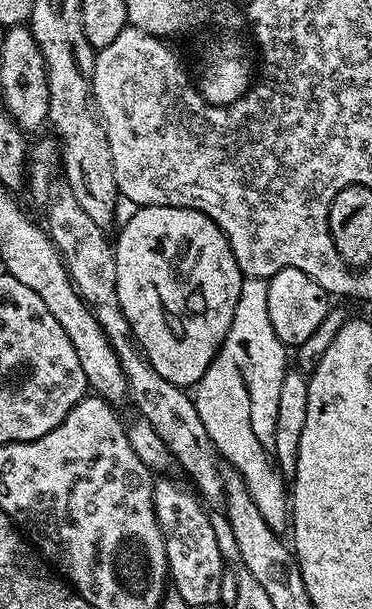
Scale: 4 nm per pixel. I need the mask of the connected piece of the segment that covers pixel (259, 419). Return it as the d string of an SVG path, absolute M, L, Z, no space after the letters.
M260 276L243 279L232 326L228 326L228 334L208 370L192 388L200 422L208 430L215 453L241 474L256 510L279 534L288 528L288 480L274 457L276 405L280 403L280 382L288 370L286 352L287 345L276 338L272 318L268 318L267 281Z

